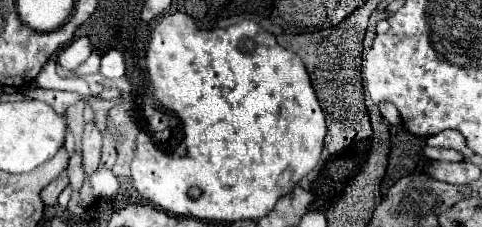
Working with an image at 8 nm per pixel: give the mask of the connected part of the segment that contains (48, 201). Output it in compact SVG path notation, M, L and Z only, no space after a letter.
M61 172L53 182L49 182L43 190L41 190L41 200L45 206L55 206L57 204L57 196L69 186L69 178L67 172Z

